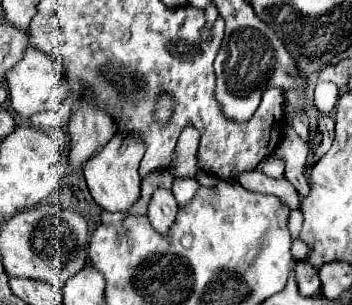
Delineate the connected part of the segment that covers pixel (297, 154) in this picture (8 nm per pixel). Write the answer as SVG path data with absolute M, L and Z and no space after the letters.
M285 127L283 139L275 149L275 155L285 161L285 179L297 189L301 197L307 197L309 193L309 183L305 177L307 155L309 155L307 143L291 127Z

